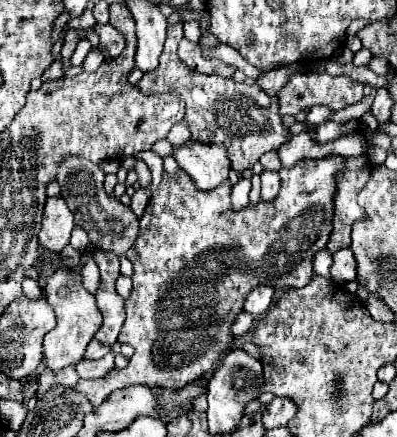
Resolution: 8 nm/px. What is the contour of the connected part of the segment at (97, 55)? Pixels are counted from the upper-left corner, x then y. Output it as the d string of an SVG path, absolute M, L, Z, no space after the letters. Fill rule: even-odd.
M91 49L91 53L87 55L87 59L83 63L83 69L87 72L93 72L103 61L105 61L105 55L99 49Z

